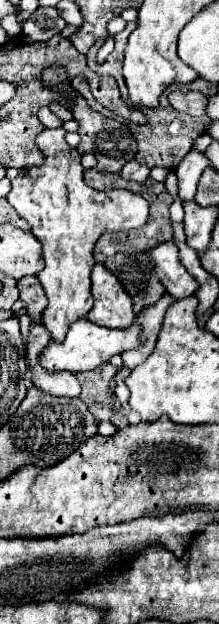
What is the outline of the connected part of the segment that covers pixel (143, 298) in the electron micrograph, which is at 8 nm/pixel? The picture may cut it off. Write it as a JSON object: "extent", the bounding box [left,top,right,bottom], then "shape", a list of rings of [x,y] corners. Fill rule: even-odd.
{"extent":[95,177,173,315],"shape":[[[151,177],[145,181],[143,187],[145,187],[145,193],[141,193],[141,195],[145,195],[145,199],[149,201],[149,221],[147,221],[147,225],[143,225],[141,229],[133,229],[129,233],[109,233],[109,237],[101,237],[101,241],[97,243],[97,249],[95,249],[95,257],[101,259],[97,263],[107,267],[121,281],[125,291],[131,295],[135,315],[139,315],[149,305],[157,303],[167,293],[167,289],[155,277],[155,269],[153,269],[151,261],[147,261],[145,257],[147,257],[149,249],[157,247],[159,243],[165,243],[165,241],[173,239],[171,219],[169,219],[169,207],[173,203],[173,197],[167,193],[163,183],[159,183]],[[117,253],[119,253],[121,261],[115,261]]]}

